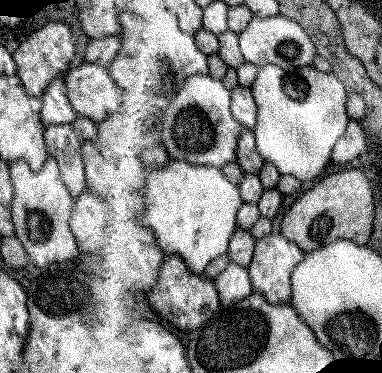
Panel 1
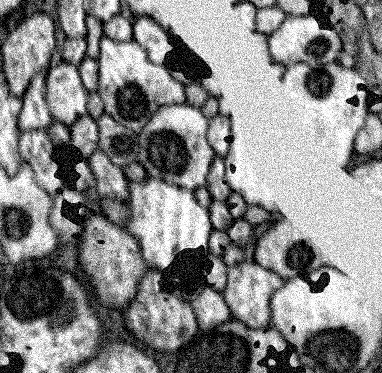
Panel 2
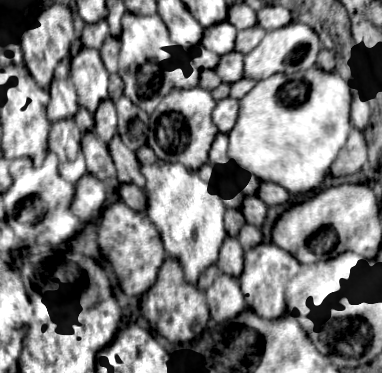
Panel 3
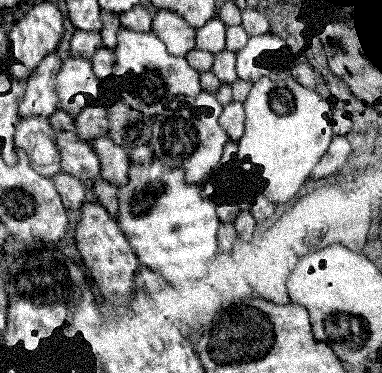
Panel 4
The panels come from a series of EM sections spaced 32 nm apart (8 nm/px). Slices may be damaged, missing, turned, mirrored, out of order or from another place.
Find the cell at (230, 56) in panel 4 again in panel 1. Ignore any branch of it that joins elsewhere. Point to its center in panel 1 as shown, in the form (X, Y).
(230, 51)

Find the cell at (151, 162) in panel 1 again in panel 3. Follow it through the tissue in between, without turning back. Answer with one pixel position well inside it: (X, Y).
(146, 156)

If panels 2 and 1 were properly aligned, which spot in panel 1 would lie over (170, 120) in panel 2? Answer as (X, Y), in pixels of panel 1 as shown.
(194, 93)

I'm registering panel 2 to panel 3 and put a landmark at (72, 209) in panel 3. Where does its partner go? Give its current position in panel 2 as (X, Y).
(53, 221)

